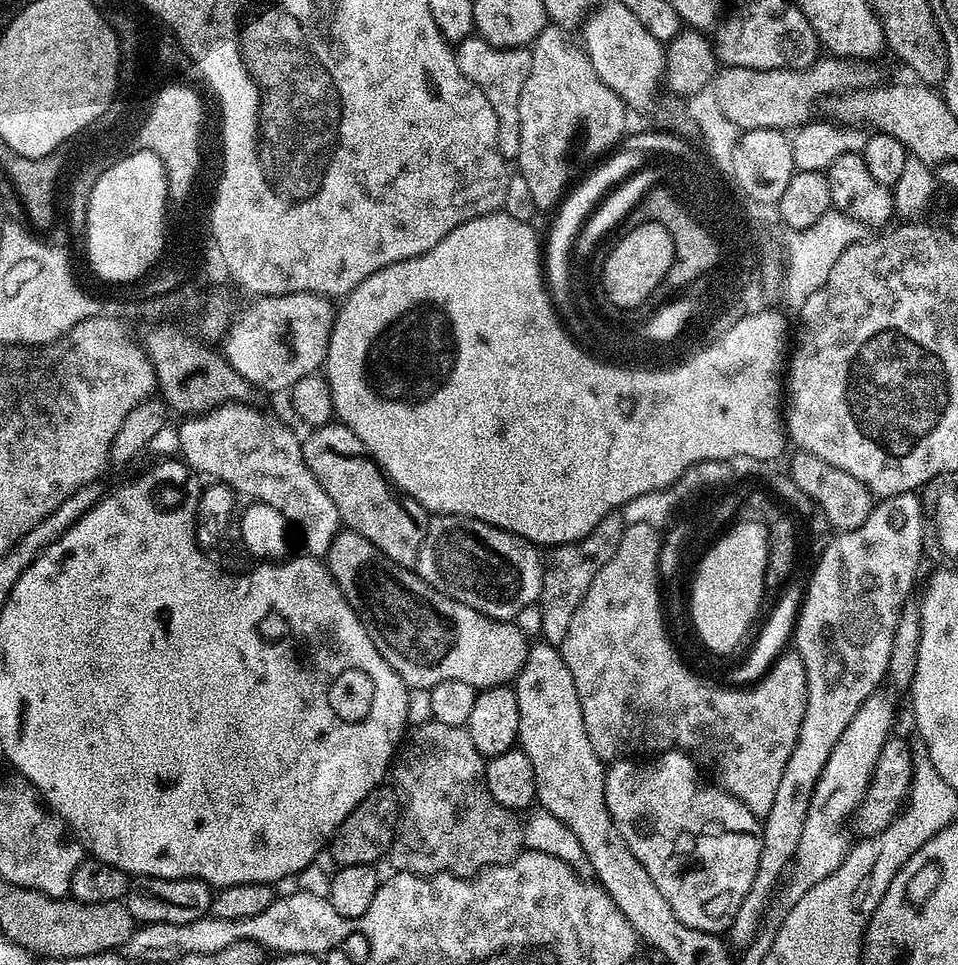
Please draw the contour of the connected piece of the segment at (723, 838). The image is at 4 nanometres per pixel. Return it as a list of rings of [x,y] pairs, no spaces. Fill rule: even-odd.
[[[662,752],[643,762],[625,758],[609,763],[604,774],[604,789],[618,834],[626,838],[626,846],[630,846],[634,858],[646,866],[646,874],[662,890],[662,898],[670,902],[670,910],[678,914],[678,922],[686,922],[694,930],[727,933],[746,894],[750,894],[754,873],[758,871],[764,833],[761,817],[750,814],[738,798],[705,779],[696,761],[684,752]]]

